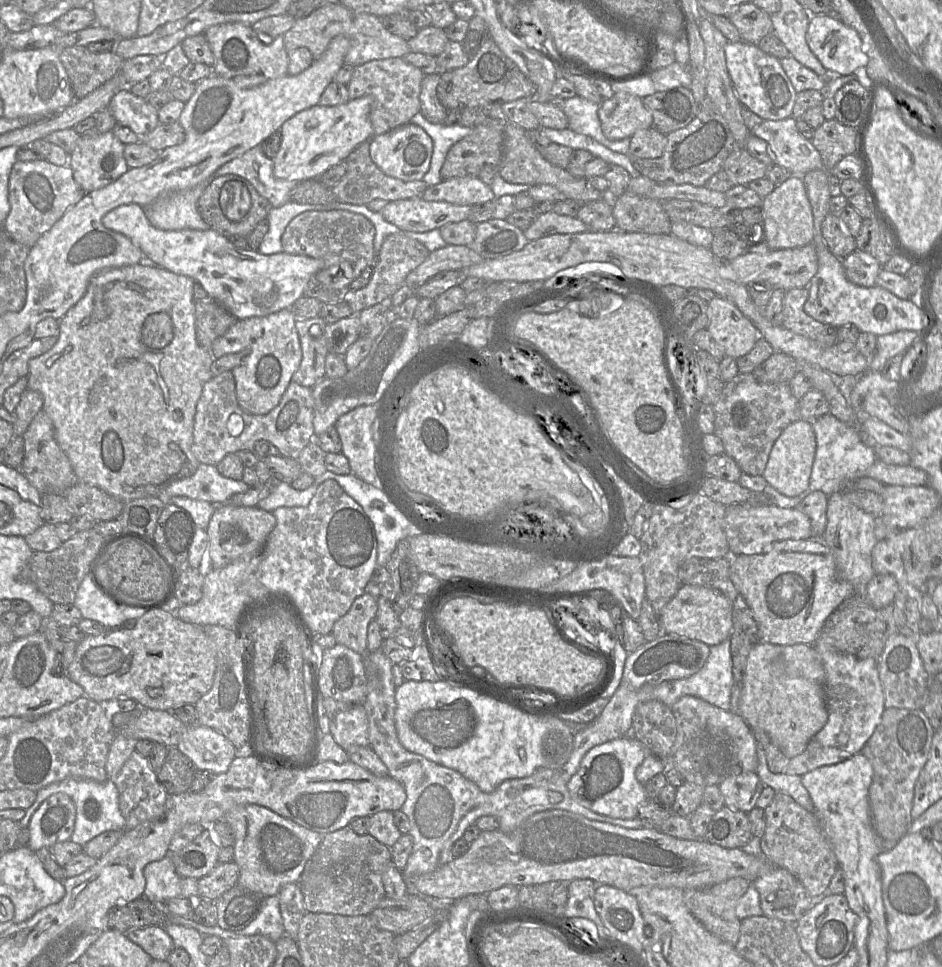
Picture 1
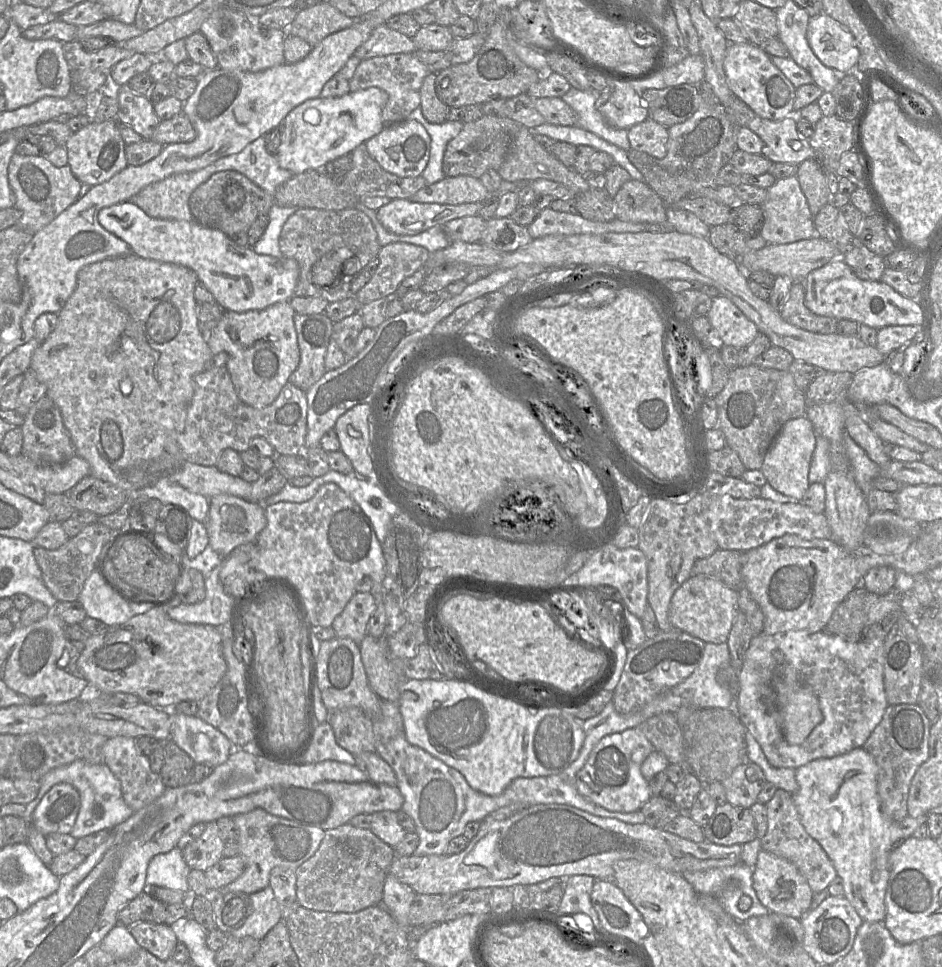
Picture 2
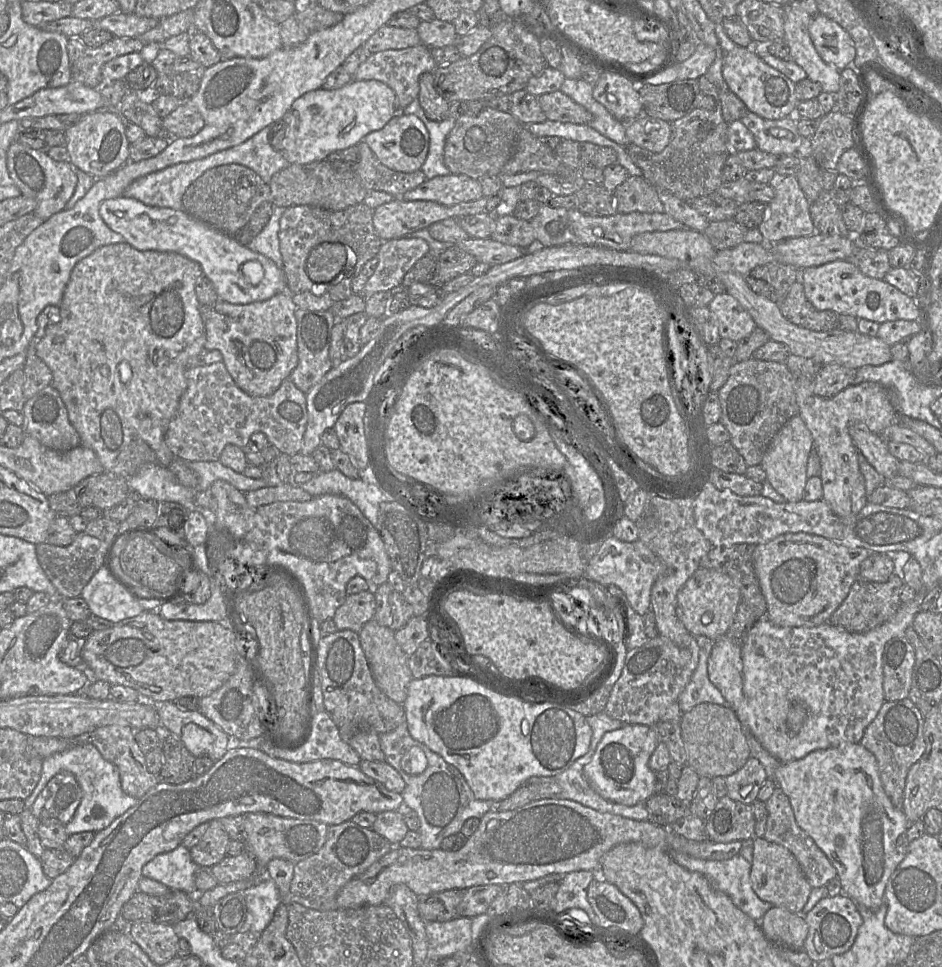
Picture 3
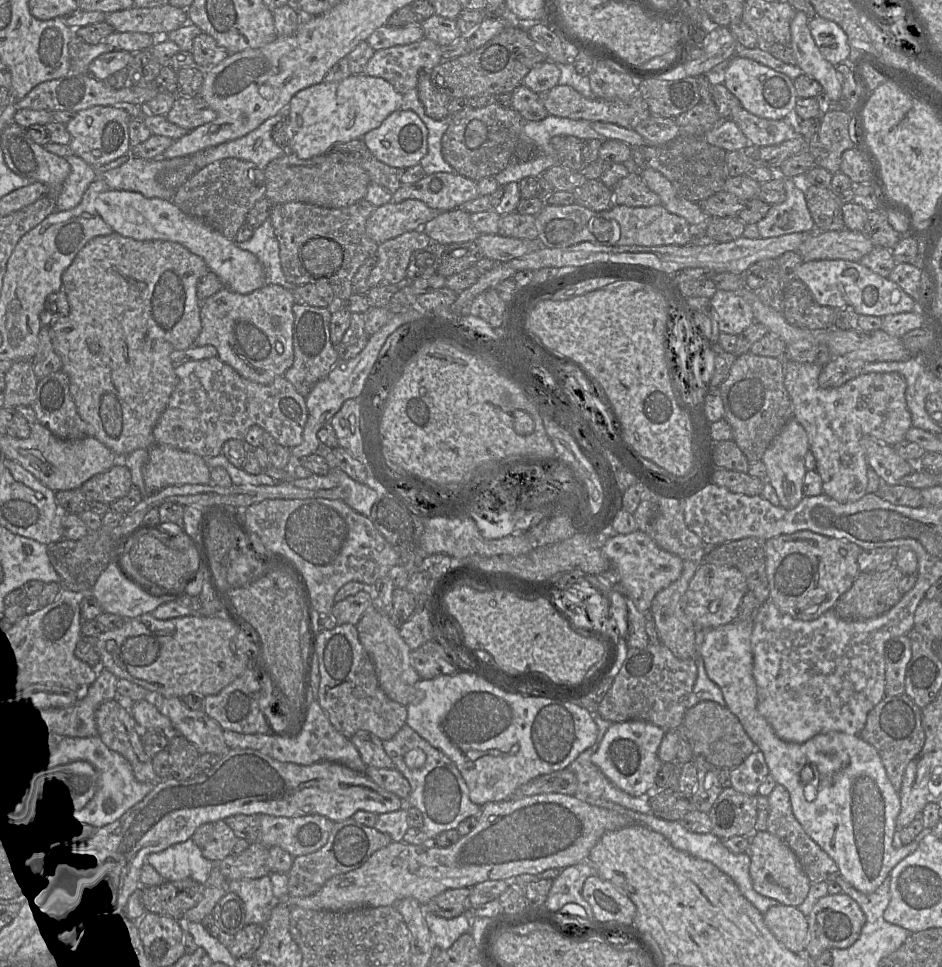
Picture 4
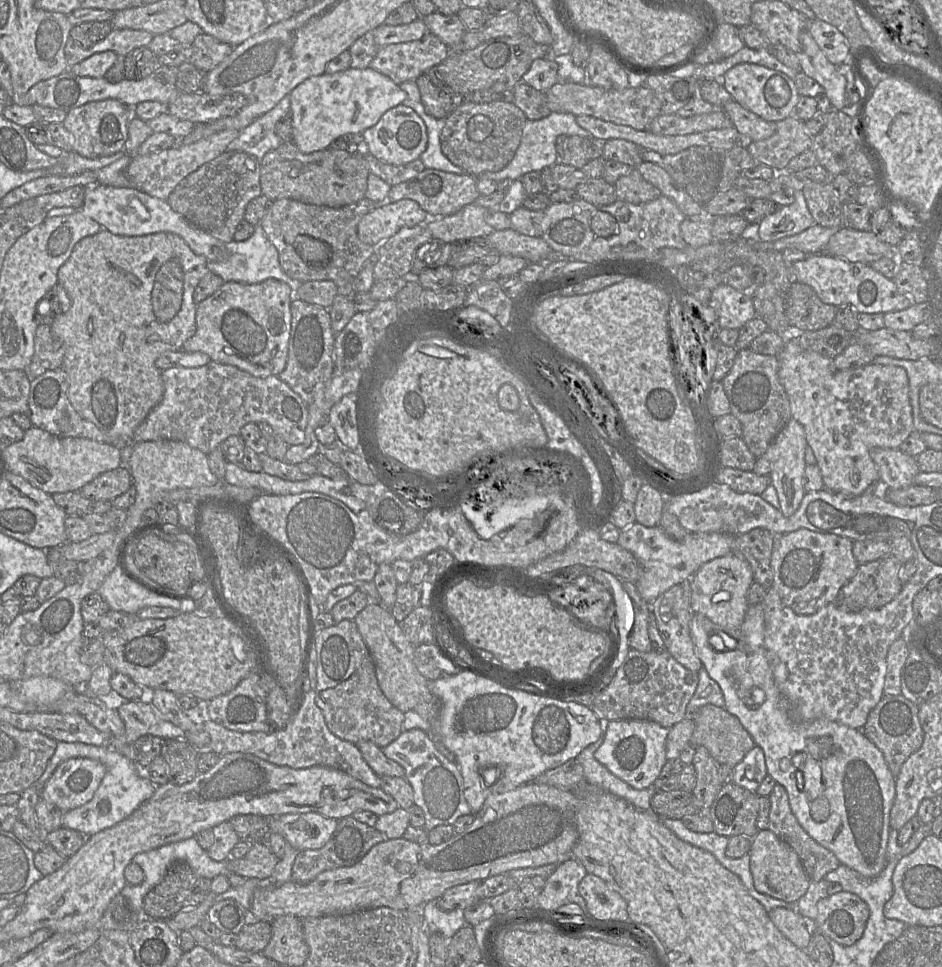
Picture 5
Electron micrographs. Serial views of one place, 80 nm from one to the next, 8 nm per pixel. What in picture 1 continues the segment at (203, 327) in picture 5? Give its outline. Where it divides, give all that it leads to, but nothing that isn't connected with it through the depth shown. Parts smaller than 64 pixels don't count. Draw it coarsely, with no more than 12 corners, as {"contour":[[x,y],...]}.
{"contour":[[289,308],[237,319],[213,342],[238,404],[265,415],[302,361]]}

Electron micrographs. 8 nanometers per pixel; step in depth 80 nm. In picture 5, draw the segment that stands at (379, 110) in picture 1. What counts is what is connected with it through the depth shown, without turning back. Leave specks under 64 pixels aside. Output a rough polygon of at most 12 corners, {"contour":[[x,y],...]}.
{"contour":[[428,32],[381,47],[369,68],[395,84],[415,81],[449,56]]}

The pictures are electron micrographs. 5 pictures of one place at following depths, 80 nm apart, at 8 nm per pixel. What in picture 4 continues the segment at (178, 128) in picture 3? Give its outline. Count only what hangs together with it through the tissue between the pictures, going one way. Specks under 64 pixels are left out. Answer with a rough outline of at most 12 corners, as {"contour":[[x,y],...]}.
{"contour":[[176,96],[169,122],[189,132],[215,120],[200,96]]}

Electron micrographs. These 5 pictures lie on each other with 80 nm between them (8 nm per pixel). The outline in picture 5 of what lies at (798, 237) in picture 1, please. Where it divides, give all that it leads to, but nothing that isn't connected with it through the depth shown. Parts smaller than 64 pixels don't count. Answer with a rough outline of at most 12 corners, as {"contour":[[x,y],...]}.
{"contour":[[801,189],[763,218],[758,239],[774,242],[815,224]]}

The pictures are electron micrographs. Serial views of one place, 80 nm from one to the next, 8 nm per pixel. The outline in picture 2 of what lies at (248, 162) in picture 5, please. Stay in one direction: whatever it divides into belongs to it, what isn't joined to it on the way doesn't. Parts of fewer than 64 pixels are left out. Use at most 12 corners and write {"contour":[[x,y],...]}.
{"contour":[[233,170],[188,200],[194,221],[228,237],[268,215],[272,195]]}

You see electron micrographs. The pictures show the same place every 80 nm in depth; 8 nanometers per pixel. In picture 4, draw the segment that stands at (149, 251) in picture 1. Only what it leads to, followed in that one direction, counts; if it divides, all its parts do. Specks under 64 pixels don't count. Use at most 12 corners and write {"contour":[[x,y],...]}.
{"contour":[[109,189],[94,207],[123,237],[201,257],[233,292],[266,285],[254,254],[172,201]]}

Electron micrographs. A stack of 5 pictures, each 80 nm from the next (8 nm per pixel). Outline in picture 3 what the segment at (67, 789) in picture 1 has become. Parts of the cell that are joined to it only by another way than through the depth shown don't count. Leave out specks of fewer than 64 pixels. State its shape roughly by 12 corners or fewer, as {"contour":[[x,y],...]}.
{"contour":[[93,744],[43,760],[31,809],[47,783],[71,772],[82,790],[68,835],[99,832],[137,803]]}

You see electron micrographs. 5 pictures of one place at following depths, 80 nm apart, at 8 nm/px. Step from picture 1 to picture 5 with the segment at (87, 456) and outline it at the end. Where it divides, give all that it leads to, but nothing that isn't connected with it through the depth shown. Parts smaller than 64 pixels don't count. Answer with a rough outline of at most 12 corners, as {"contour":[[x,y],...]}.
{"contour":[[174,233],[77,242],[50,327],[113,440],[164,395],[209,272]]}

